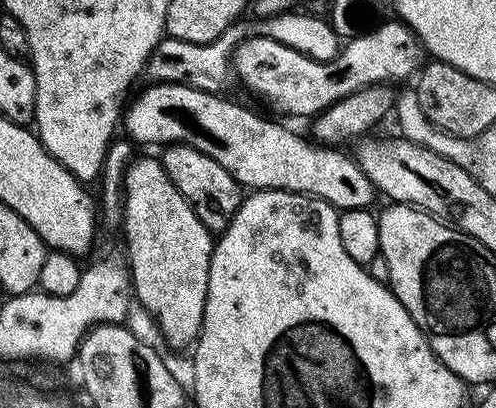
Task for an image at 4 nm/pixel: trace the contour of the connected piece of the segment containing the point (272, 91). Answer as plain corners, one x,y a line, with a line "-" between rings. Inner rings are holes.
396,19
391,20
382,25
377,24
368,32
347,40
335,58
324,62
305,56
268,36
249,37
232,52
231,68
237,80
239,77
250,92
270,103
276,110
294,117
310,119
362,88
383,83
398,85
398,82
406,80
409,76
411,78
421,68
424,49
417,35
405,23

